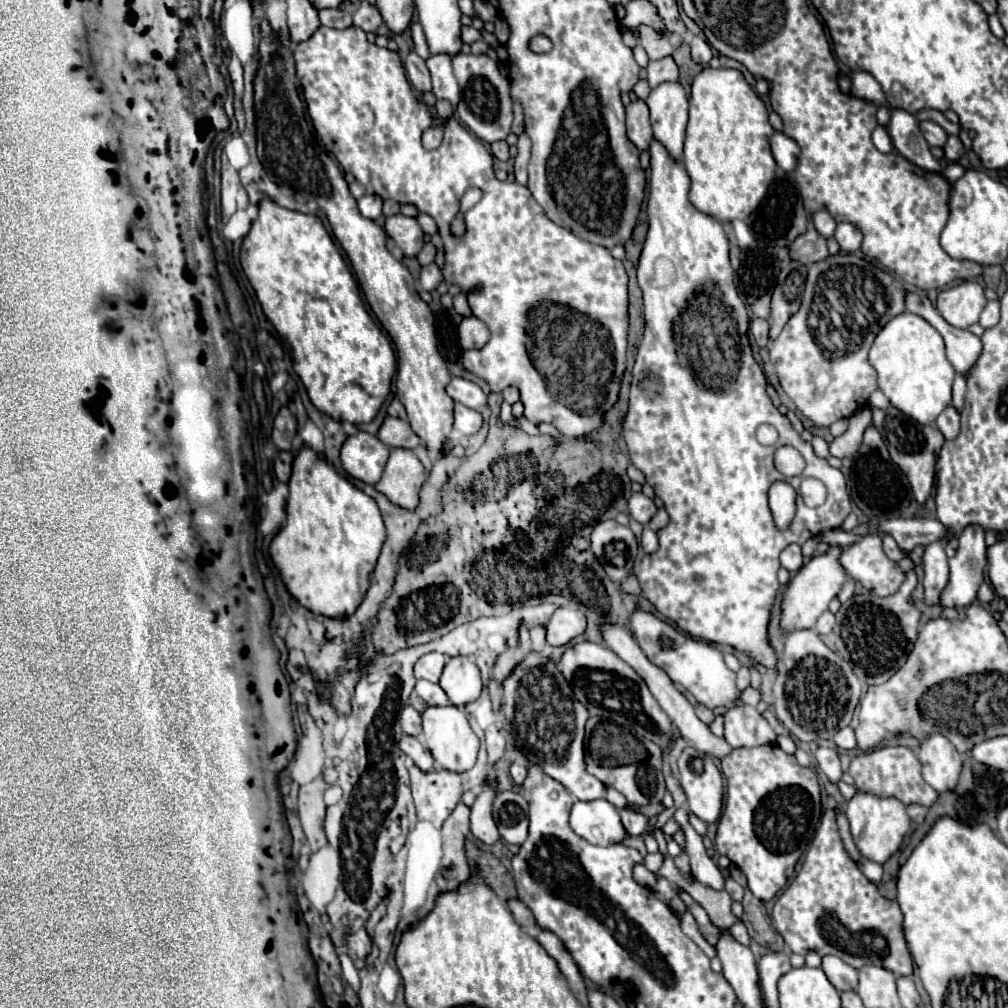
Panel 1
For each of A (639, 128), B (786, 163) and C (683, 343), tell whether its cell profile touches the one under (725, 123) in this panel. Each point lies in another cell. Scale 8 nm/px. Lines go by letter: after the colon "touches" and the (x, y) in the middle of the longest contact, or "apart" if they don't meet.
A: apart
B: touches (771, 151)
C: touches (690, 199)

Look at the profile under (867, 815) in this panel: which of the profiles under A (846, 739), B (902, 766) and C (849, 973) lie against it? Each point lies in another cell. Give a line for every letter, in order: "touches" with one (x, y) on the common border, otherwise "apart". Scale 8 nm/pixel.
A: apart
B: touches (883, 797)
C: apart

